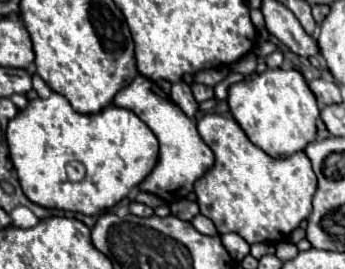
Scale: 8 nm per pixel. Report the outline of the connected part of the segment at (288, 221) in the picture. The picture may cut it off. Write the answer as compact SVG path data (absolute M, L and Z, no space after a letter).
M207 113L197 121L201 139L215 153L215 165L195 181L195 195L201 209L201 215L209 217L219 233L235 231L249 245L253 243L279 243L299 227L303 219L311 213L311 199L317 189L317 177L311 169L311 161L305 151L297 151L291 157L269 157L257 145L249 141L243 129L230 114Z

